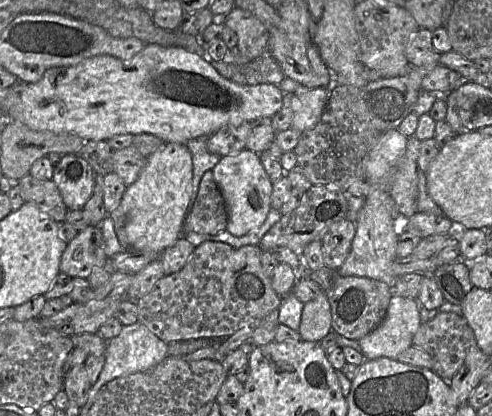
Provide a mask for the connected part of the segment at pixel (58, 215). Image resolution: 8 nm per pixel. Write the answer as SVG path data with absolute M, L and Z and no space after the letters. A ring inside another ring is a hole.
M29 173L19 180L22 197L48 214L54 221L63 222L68 211L53 180L38 180Z

